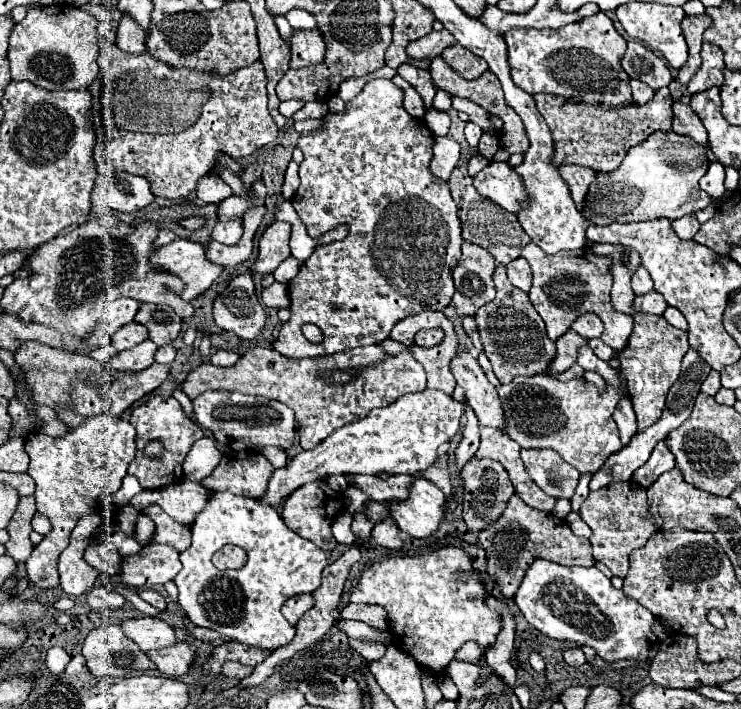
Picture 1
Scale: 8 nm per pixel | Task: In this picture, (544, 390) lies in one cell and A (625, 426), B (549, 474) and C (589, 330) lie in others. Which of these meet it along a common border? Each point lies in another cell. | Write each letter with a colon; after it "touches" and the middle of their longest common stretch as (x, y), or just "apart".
A: touches (615, 421)
B: touches (557, 453)
C: apart

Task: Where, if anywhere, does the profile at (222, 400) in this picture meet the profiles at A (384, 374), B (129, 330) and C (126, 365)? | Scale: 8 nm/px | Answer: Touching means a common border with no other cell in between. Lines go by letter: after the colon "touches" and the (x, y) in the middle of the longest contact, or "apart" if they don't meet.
A: touches (255, 394)
B: apart
C: apart

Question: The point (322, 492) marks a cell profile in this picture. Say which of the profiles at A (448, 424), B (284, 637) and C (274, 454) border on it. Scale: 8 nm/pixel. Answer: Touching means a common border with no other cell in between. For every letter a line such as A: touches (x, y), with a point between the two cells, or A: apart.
A: touches (299, 487)
B: touches (301, 536)
C: apart

